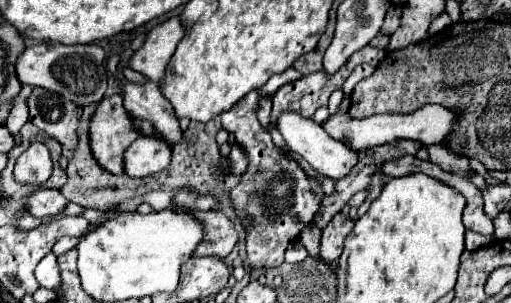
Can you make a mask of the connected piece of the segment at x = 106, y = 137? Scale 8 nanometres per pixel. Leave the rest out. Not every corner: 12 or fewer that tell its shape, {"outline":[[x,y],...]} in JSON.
{"outline":[[121,95],[105,97],[89,123],[95,161],[121,175],[137,139]]}

